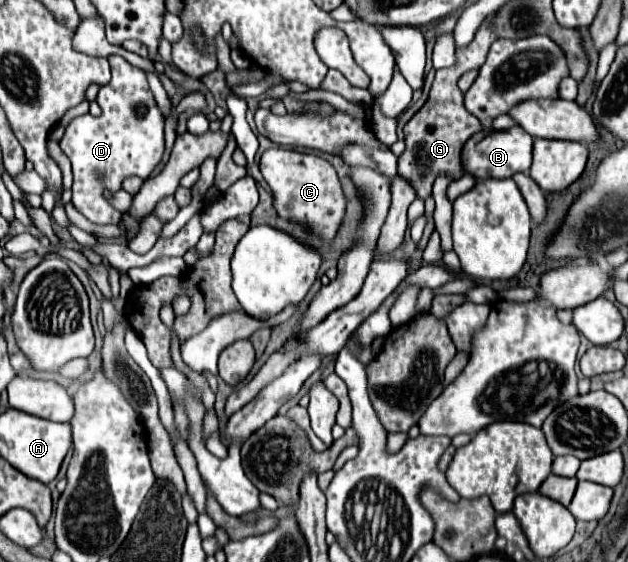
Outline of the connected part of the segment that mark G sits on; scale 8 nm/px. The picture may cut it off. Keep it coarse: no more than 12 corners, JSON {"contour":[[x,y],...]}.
{"contour":[[486,22],[436,70],[404,126],[398,176],[420,200],[440,174],[458,180],[464,142],[482,130],[456,82],[496,40]]}

